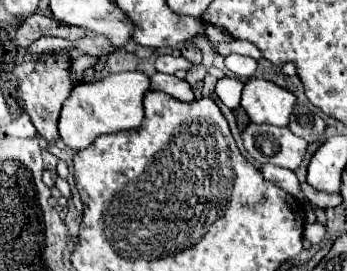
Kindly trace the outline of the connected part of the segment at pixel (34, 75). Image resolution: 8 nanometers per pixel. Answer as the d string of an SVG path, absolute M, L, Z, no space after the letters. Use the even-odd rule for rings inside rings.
M44 51L38 61L34 63L34 71L28 75L30 83L20 83L20 97L26 103L26 111L34 123L34 127L38 129L38 133L54 143L60 139L58 135L58 115L60 115L60 107L66 101L66 97L70 97L74 83L70 79L70 55L68 53L50 53Z

